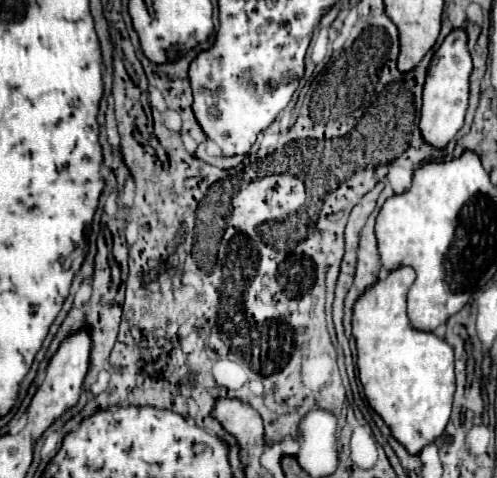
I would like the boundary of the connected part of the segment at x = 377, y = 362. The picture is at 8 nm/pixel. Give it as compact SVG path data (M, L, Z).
M399 267L385 279L377 279L353 305L353 337L357 345L357 369L369 405L383 417L393 437L409 451L419 453L425 445L433 443L449 423L453 397L455 397L455 351L453 347L433 335L431 331L415 329L407 317L407 289L415 279L413 267Z

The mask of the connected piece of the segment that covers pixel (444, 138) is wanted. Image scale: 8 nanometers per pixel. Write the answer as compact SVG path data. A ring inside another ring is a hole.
M455 29L445 37L443 45L433 55L427 71L425 89L423 89L423 107L421 107L419 127L421 127L421 133L425 135L425 141L433 143L435 147L445 147L463 127L467 99L469 99L471 71L473 71L473 61L467 49L467 31Z

